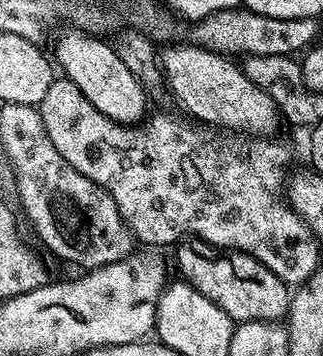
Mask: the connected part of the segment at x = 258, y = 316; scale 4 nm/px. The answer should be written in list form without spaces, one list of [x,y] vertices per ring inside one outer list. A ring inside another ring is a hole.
[[[188,236],[174,247],[175,262],[179,265],[182,281],[188,282],[201,296],[209,296],[221,312],[231,317],[232,322],[276,322],[288,317],[291,309],[292,291],[287,283],[279,279],[261,260],[257,260],[252,254],[246,254],[244,250],[220,250],[218,246],[209,244],[201,238]]]

